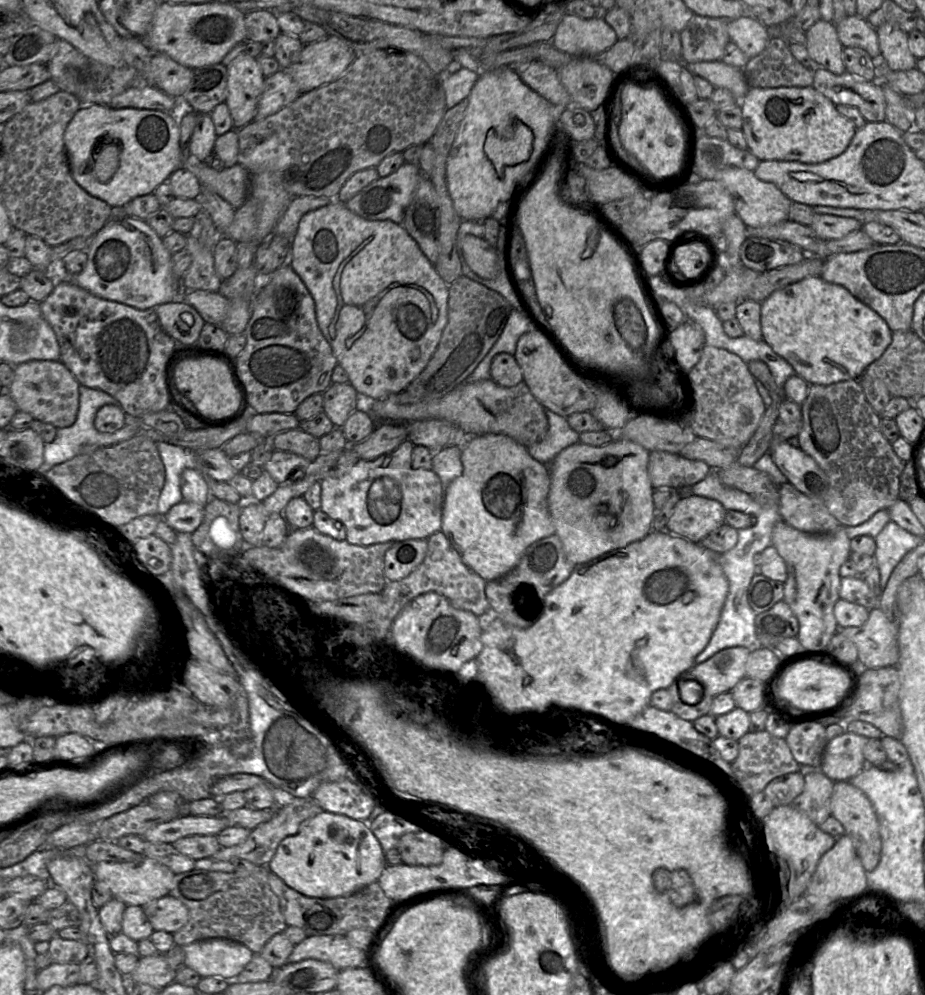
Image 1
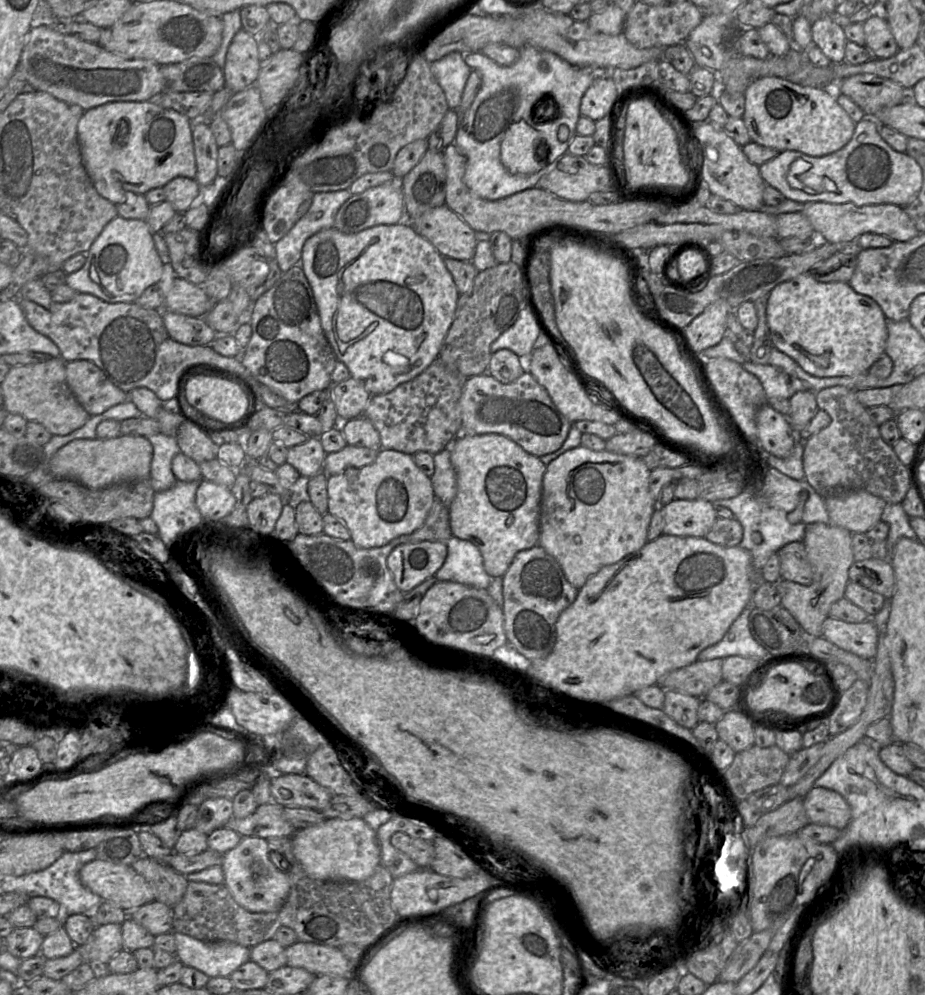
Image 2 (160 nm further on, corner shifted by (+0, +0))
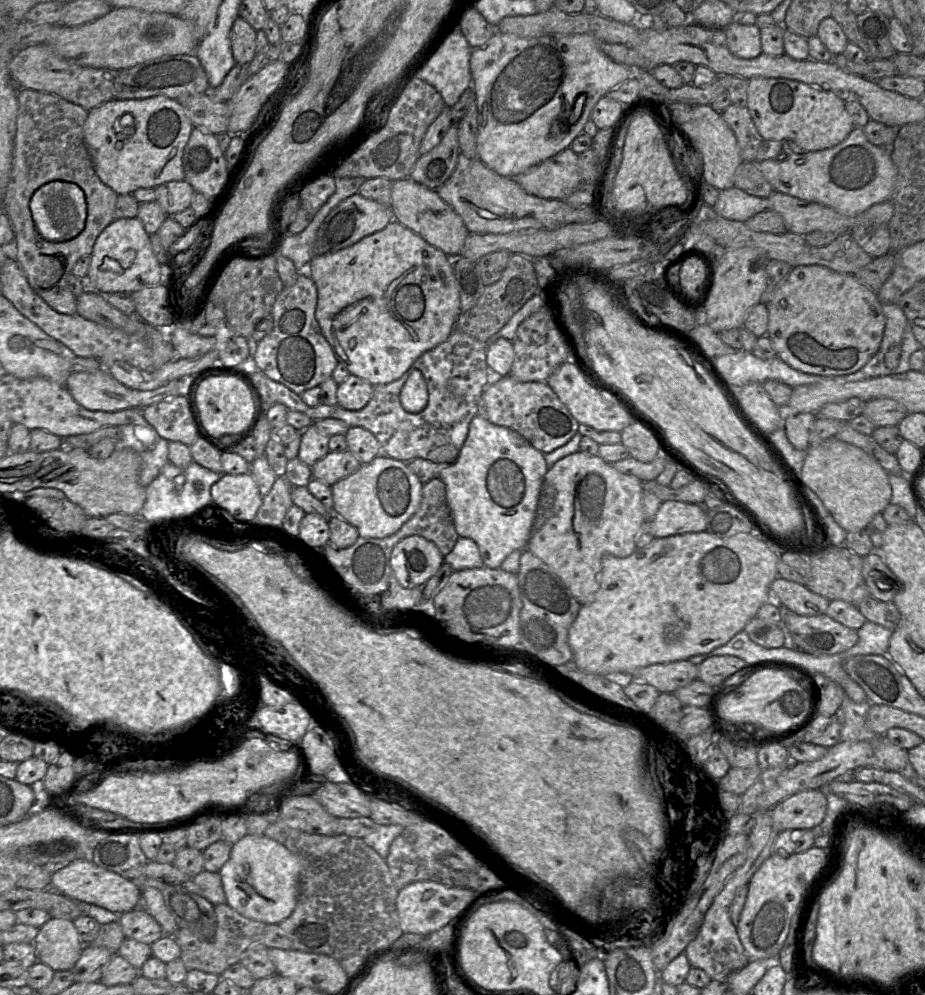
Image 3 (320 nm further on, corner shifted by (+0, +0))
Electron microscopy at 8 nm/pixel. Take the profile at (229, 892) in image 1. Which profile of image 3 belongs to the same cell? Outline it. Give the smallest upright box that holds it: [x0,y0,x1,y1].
[173,903,267,976]

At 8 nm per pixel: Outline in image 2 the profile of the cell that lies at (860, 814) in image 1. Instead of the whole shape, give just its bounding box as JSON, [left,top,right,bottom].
[803,786,851,830]

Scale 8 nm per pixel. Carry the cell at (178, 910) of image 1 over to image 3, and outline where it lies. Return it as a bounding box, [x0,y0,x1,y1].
[119,909,165,945]

